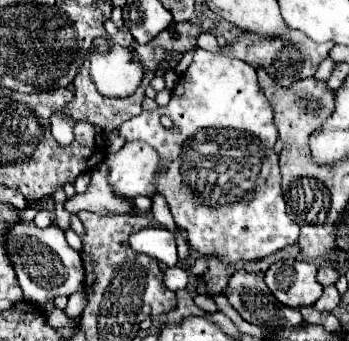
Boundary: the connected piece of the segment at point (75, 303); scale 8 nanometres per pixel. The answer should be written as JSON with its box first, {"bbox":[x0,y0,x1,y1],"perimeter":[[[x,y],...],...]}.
{"bbox":[68,290,86,320],"perimeter":[[[80,290],[80,292],[76,292],[76,294],[72,294],[70,298],[68,298],[68,316],[72,318],[72,320],[80,320],[78,316],[82,314],[82,310],[84,310],[84,306],[86,306],[86,292],[84,290]]]}

